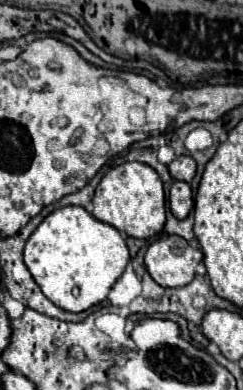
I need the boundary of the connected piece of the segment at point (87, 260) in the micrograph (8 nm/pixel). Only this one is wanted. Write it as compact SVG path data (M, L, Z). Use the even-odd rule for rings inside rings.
M67 205L67 207L59 207L51 211L25 243L25 265L31 271L35 283L41 287L43 295L51 299L55 305L59 305L61 309L75 311L75 313L91 309L93 305L99 305L101 301L105 301L109 289L115 285L117 277L121 277L127 263L129 263L129 249L121 233L115 227L95 219L87 209L75 207L75 205ZM75 285L81 289L79 297L71 293Z

